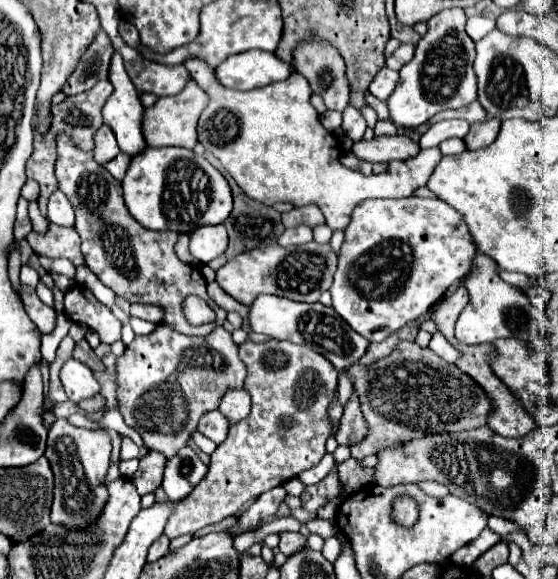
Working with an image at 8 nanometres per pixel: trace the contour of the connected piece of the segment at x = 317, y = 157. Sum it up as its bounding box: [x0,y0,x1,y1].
[184,58,442,230]

